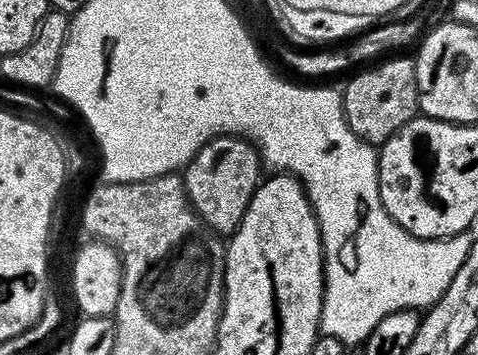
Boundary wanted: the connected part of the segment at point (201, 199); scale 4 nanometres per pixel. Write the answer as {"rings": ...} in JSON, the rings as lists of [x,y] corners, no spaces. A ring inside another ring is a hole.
{"rings":[[[233,135],[211,139],[187,164],[181,175],[187,199],[191,208],[216,235],[230,237],[241,225],[245,209],[261,182],[259,167],[259,152],[246,139]]]}

